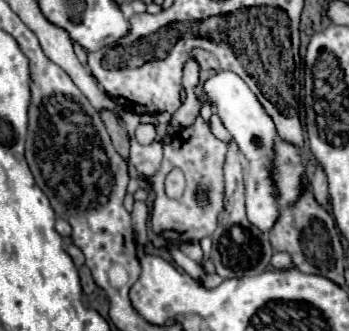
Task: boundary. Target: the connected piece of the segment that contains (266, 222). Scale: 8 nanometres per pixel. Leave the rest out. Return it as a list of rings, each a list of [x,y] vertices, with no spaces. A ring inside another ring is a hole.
[[[216,72],[204,82],[204,96],[212,104],[214,112],[220,116],[224,128],[230,132],[232,140],[238,144],[242,152],[242,160],[246,164],[244,170],[244,196],[246,196],[246,216],[248,220],[262,232],[268,232],[276,218],[278,218],[278,206],[276,206],[276,192],[270,178],[272,168],[272,146],[276,136],[272,118],[264,112],[252,90],[246,86],[242,78],[238,78],[232,72]]]

